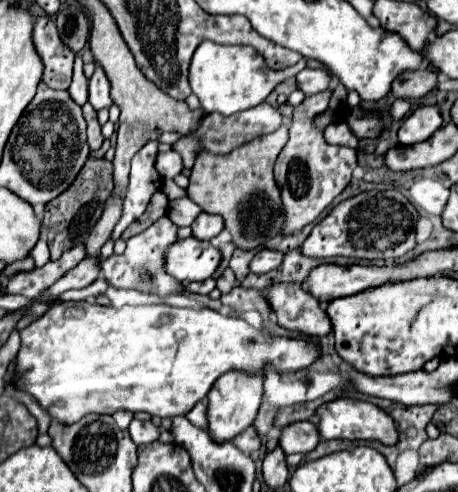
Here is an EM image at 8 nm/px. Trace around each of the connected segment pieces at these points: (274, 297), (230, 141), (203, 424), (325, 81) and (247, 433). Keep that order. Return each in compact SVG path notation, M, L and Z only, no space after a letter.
M272 284L268 302L278 316L278 324L286 330L300 332L306 338L326 338L332 324L318 300L308 294L300 284Z
M268 102L258 104L256 108L250 108L248 112L238 112L236 116L220 116L220 114L206 114L198 126L198 130L190 136L182 136L178 142L174 142L174 150L182 156L184 160L184 168L192 168L198 152L206 150L212 154L230 154L234 148L244 146L264 134L270 134L272 130L276 130L282 124L282 114L278 112L278 108L270 106Z
M204 398L204 400L200 400L200 404L196 404L196 406L192 408L192 412L188 412L188 416L186 416L186 418L188 418L194 426L198 426L198 428L202 428L202 430L208 430L206 408L208 408L208 400Z
M304 68L302 72L296 74L296 80L298 80L298 88L300 88L306 96L312 96L312 94L318 94L318 92L322 92L322 90L328 88L328 84L330 84L330 74L326 74L324 70Z
M250 426L250 428L246 428L242 434L238 434L238 436L232 440L232 444L234 444L236 448L240 448L244 454L252 454L252 452L260 450L262 440L260 440L260 436L258 436L258 430L256 430L254 426Z

